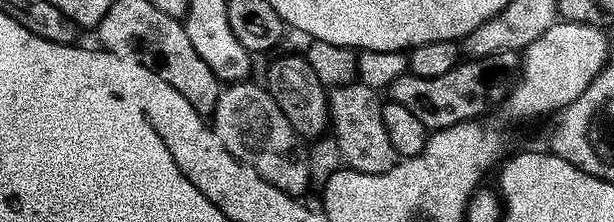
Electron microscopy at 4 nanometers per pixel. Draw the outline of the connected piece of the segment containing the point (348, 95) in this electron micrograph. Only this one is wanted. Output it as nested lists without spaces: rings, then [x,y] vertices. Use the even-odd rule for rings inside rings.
[[[363,84],[337,86],[330,94],[334,115],[334,139],[341,150],[343,165],[363,174],[385,174],[396,167],[398,153],[392,147],[390,132],[383,123],[381,95]]]

